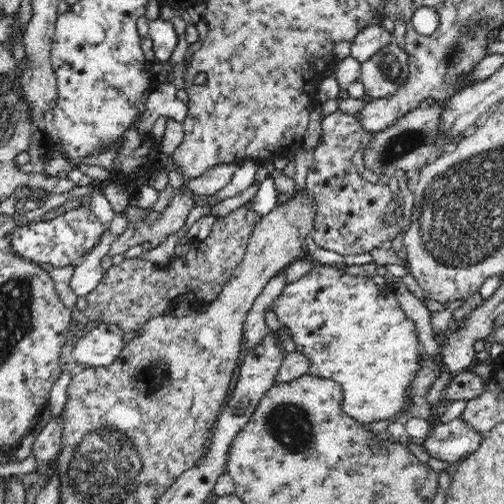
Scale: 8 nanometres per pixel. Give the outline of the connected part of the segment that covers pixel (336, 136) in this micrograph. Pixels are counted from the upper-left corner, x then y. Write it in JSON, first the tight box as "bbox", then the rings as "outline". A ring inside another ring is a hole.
{"bbox":[305,110,405,257],"outline":[[[337,110],[324,116],[322,140],[311,151],[313,163],[305,187],[306,195],[315,203],[311,237],[319,248],[338,252],[343,257],[366,254],[373,248],[379,248],[382,242],[394,240],[405,225],[401,219],[403,198],[392,193],[385,179],[372,185],[372,182],[360,177],[352,161],[367,136],[356,115]]]}

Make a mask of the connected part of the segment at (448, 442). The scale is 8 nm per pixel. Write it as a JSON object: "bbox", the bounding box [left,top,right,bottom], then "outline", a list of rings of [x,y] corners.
{"bbox":[422,416,484,466],"outline":[[[459,416],[448,423],[437,422],[432,430],[430,427],[422,446],[430,457],[448,462],[452,466],[474,452],[484,435]]]}

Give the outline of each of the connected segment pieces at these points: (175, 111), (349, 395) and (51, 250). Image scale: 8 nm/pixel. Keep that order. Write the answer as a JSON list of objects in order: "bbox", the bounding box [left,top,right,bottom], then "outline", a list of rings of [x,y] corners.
[{"bbox":[138,82,187,133],"outline":[[[174,82],[156,83],[146,95],[145,111],[138,122],[138,132],[150,133],[165,118],[183,123],[187,118],[187,106],[178,100]]]},{"bbox":[272,264,421,424],"outline":[[[321,264],[319,266],[314,266],[311,271],[303,275],[299,280],[289,282],[286,286],[284,286],[282,294],[274,300],[274,306],[272,308],[284,328],[287,328],[287,330],[291,332],[290,337],[295,343],[295,350],[303,355],[306,355],[308,360],[310,360],[308,373],[316,377],[336,381],[336,383],[342,387],[342,392],[344,393],[344,396],[342,396],[342,402],[340,402],[340,408],[347,415],[355,418],[361,424],[372,424],[374,420],[394,418],[394,416],[398,416],[400,412],[404,412],[404,410],[406,410],[406,406],[413,402],[408,399],[408,388],[410,388],[410,382],[416,378],[418,368],[420,368],[421,350],[418,349],[420,341],[418,341],[419,335],[417,332],[417,326],[414,321],[406,317],[406,313],[404,313],[396,295],[394,295],[395,288],[393,287],[393,284],[397,279],[387,271],[384,265],[377,266],[375,271],[376,275],[384,277],[386,282],[385,286],[379,286],[376,284],[373,277],[348,275],[342,272],[342,269],[336,265]]]},{"bbox":[9,203,106,268],"outline":[[[76,203],[76,208],[64,211],[50,221],[35,219],[17,228],[11,237],[9,250],[37,265],[50,264],[54,268],[75,267],[100,242],[100,236],[104,234],[104,230],[106,230],[104,224],[87,206]]]}]

